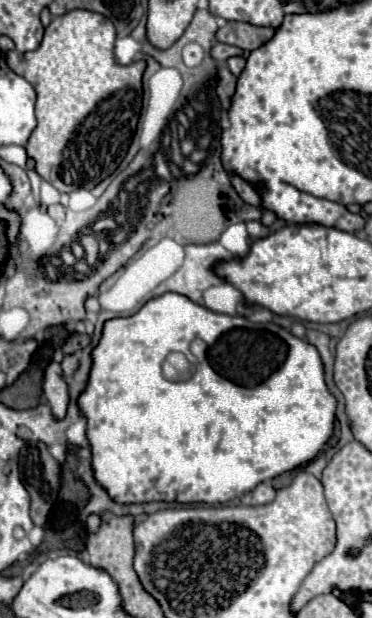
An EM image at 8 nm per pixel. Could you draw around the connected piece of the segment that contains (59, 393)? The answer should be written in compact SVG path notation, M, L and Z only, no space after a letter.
M50 362L44 370L44 382L42 382L42 390L48 398L48 404L52 406L52 412L56 418L64 418L66 414L66 406L68 406L68 386L64 382L62 370L58 362Z

